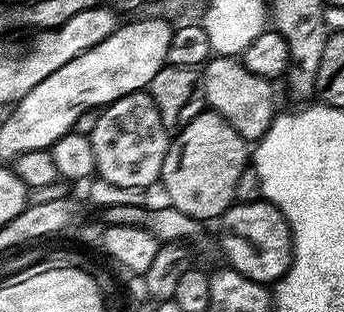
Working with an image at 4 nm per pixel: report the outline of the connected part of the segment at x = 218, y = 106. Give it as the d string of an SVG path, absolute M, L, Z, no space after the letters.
M214 55L206 60L201 68L201 77L208 111L218 112L235 129L235 134L239 134L246 142L256 142L265 137L273 119L279 114L277 100L273 97L274 81L251 74L251 70L247 70L247 66L243 66L236 55Z

